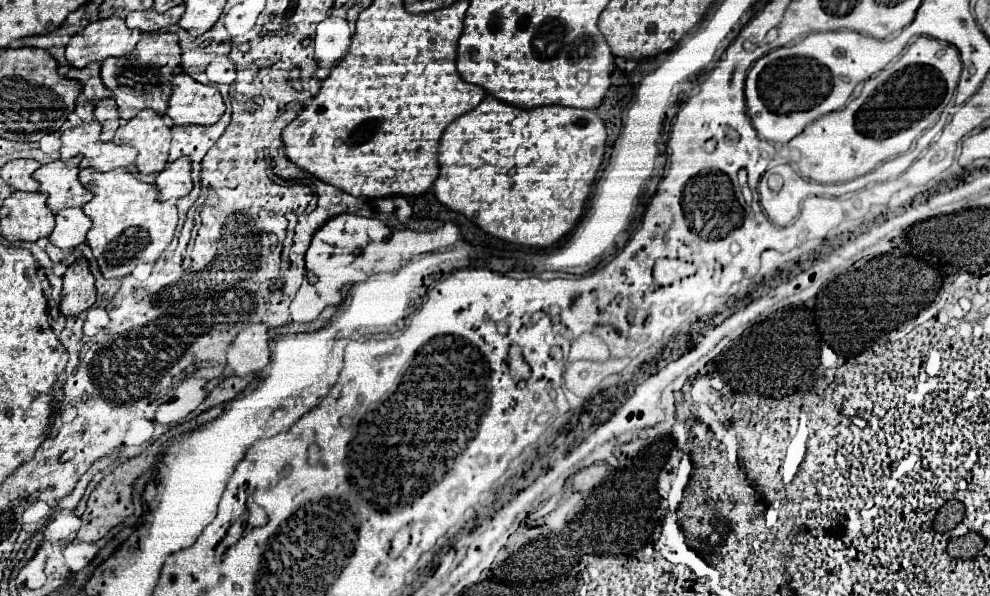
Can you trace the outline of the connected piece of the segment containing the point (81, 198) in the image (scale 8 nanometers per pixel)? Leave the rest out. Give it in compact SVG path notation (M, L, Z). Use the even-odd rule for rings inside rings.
M54 161L36 169L34 179L38 179L40 191L48 195L46 205L50 211L58 213L68 207L82 207L90 201L92 191L80 183L78 173L80 167L64 161Z

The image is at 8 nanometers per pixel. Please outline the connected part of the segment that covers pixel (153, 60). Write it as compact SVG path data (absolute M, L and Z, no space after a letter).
M144 33L130 57L110 59L102 63L102 81L112 89L118 103L122 119L136 117L142 109L154 109L156 113L166 113L170 97L170 77L180 65L180 47L174 33Z

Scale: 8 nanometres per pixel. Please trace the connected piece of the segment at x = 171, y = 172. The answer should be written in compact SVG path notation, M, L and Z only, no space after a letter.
M180 157L156 177L156 187L162 199L180 199L192 191L192 177L190 177L190 161L188 157Z

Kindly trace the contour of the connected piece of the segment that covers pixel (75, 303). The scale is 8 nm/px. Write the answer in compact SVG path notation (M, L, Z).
M78 257L64 273L64 289L60 311L64 315L82 315L96 301L94 277L86 257Z

